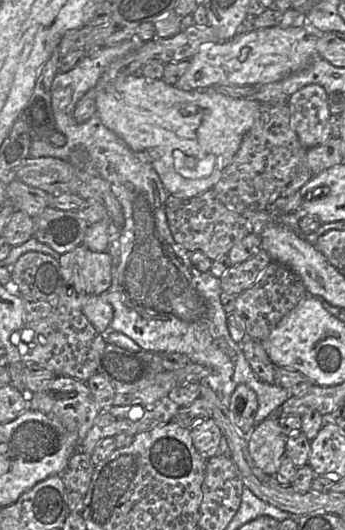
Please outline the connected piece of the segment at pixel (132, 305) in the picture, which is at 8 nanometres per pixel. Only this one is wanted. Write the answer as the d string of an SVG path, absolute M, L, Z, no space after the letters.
M138 39L124 41L115 46L103 47L83 58L68 72L58 72L51 85L51 105L55 120L55 131L66 138L64 146L55 147L48 140L32 140L29 157L55 157L68 161L74 152L83 151L87 156L88 167L106 180L123 208L124 225L117 232L119 264L112 272L110 288L100 294L113 308L110 331L125 334L137 343L142 350L155 353L183 353L191 363L208 367L211 374L201 381L211 387L227 408L230 398L239 384L251 388L256 396L258 407L254 417L254 427L264 419L274 416L274 412L292 395L282 386L260 381L249 366L241 347L230 336L227 328L227 313L222 307L220 295L223 292L220 279L211 273L200 272L190 261L189 252L173 238L168 225L165 205L170 193L165 189L159 175L145 152L135 152L117 134L108 129L95 113L84 123L77 123L73 117L76 103L87 91L94 88L104 70L115 59L136 50L143 42Z

